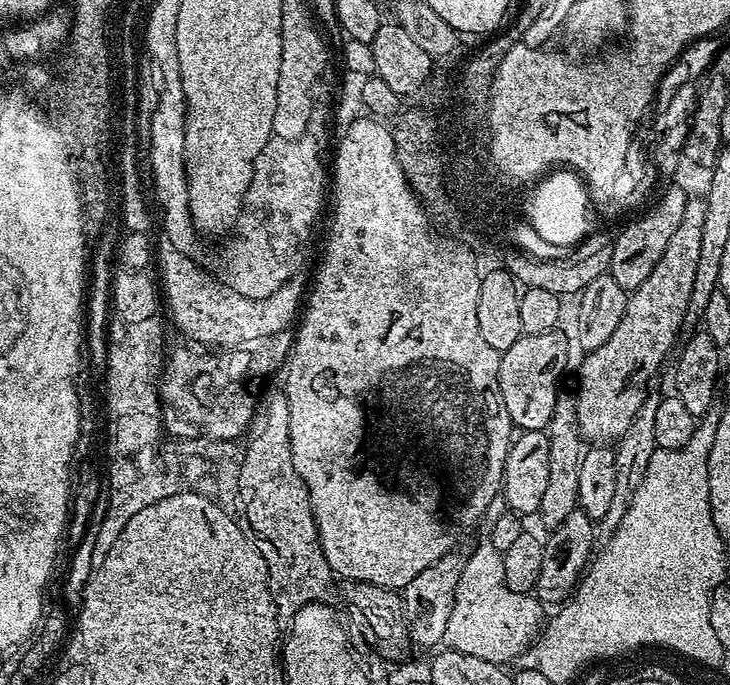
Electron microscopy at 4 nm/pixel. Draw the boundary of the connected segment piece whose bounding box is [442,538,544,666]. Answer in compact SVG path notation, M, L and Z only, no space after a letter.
M484 538L465 559L458 590L455 592L454 609L450 612L449 625L446 626L442 642L451 651L471 654L476 658L504 666L507 665L506 662L517 661L537 639L542 628L542 619L540 620L542 611L544 611L543 605L535 595L514 591L506 585L503 553L495 549L490 538Z

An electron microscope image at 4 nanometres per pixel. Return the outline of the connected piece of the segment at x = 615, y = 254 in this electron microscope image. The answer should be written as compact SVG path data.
M668 188L645 216L630 221L620 233L615 233L608 272L625 292L635 292L638 286L642 286L642 282L646 282L646 278L650 278L650 273L662 259L662 253L666 251L674 230L678 230L678 222L682 222L682 213L686 210L689 198L689 193L684 193L680 188Z

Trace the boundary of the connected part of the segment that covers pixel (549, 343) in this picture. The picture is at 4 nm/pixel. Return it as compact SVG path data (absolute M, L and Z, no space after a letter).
M563 331L547 332L525 336L521 334L518 342L510 346L500 357L498 382L506 414L517 429L525 432L542 432L547 429L554 406L558 399L556 391L560 388L560 375L568 364L568 340Z

